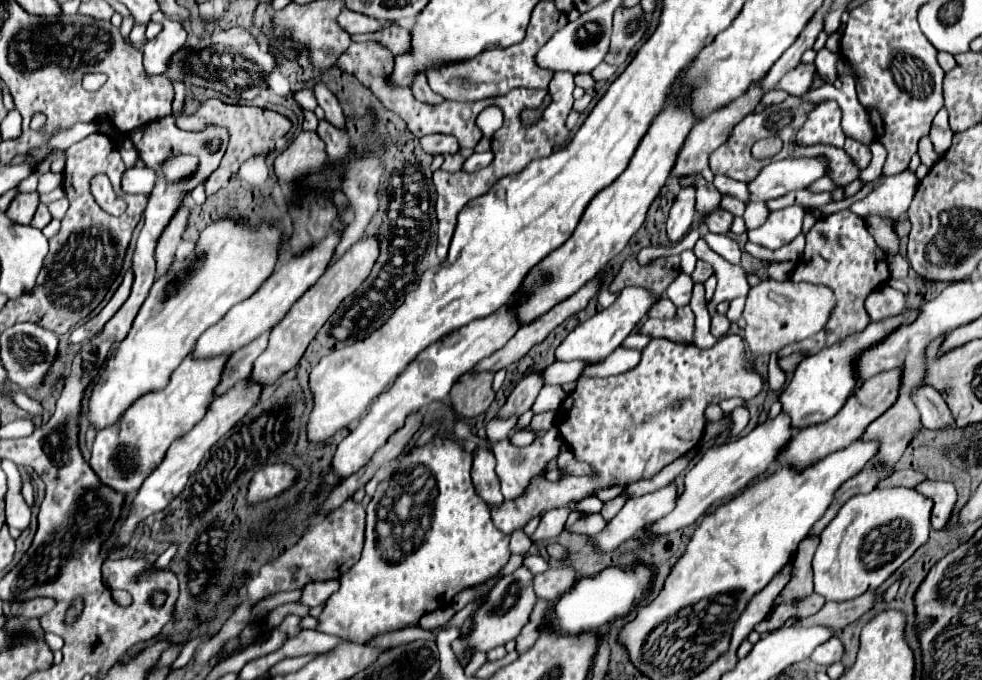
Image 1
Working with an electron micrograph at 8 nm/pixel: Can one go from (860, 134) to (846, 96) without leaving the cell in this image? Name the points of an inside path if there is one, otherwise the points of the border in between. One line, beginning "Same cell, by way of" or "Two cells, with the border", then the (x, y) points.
Same cell, by way of (848, 115)

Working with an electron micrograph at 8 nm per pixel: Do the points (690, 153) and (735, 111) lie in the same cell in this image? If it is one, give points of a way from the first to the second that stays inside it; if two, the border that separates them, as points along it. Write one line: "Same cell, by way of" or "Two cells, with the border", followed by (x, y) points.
Same cell, by way of (708, 124)

